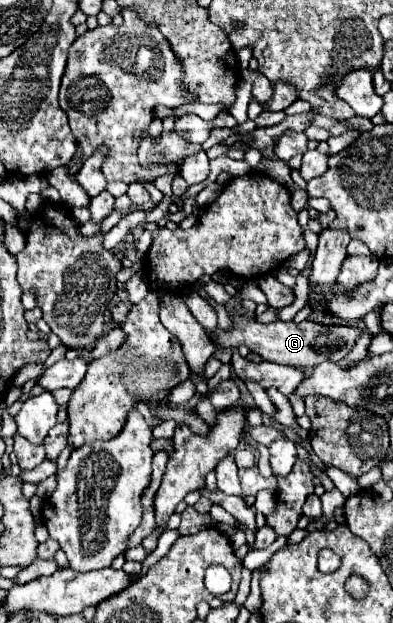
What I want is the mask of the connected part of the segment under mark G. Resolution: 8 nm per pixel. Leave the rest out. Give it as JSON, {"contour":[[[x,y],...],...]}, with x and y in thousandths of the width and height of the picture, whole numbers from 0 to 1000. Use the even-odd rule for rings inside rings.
{"contour":[[[590,506],[590,515],[595,522],[585,531],[555,528],[550,541],[539,544],[570,557],[611,557],[626,551],[636,563],[656,567],[677,579],[774,589],[774,592],[794,592],[809,583],[835,579],[835,576],[860,583],[865,576],[875,576],[891,567],[891,560],[906,554],[906,544],[916,541],[916,528],[875,525],[875,522],[809,522],[789,515],[768,515],[768,518],[697,515],[682,522],[667,522],[667,518],[651,518],[646,512],[626,512],[611,506]]]}

